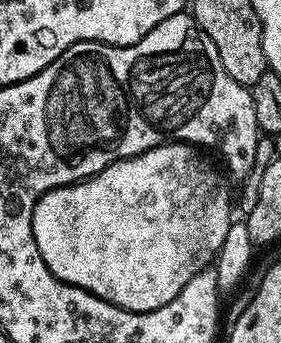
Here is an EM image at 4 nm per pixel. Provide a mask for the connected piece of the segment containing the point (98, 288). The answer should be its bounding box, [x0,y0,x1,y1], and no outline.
[33,142,233,312]

